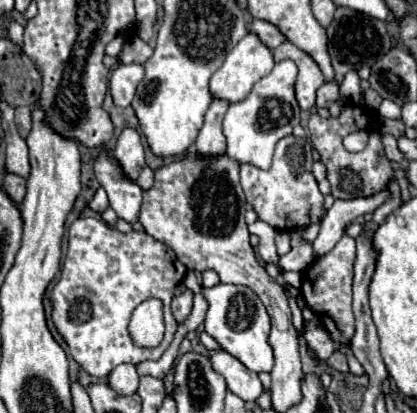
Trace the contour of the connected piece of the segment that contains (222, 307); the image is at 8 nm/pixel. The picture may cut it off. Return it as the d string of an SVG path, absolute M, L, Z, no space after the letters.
M214 285L214 287L202 287L202 295L208 301L208 313L206 313L206 333L212 335L224 351L228 351L232 357L242 361L248 369L260 373L270 371L274 365L272 359L272 347L268 345L270 335L270 317L266 313L266 307L262 301L252 293L252 289L244 285Z

